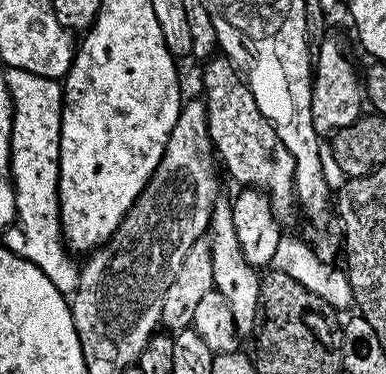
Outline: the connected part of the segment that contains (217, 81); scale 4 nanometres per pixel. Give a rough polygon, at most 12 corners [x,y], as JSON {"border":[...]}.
{"border":[[238,67],[202,70],[213,153],[242,188],[295,209],[294,161]]}

